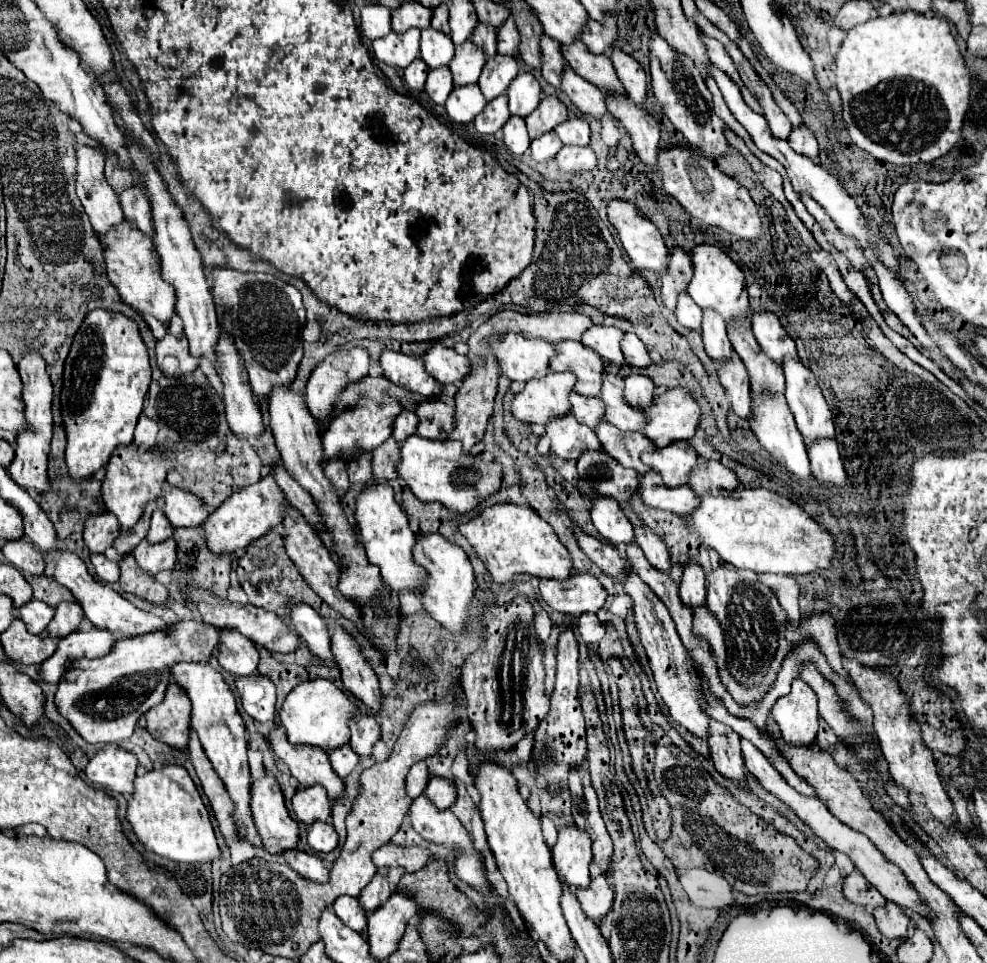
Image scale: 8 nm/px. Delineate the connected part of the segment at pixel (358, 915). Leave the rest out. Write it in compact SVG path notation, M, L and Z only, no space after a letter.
M348 895L338 897L334 901L334 913L342 923L346 923L350 929L358 933L366 927L366 913L362 911L362 907L358 905L358 899L354 897L348 897Z

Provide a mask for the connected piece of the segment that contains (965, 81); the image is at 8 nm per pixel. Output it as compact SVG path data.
M906 11L868 19L848 31L836 55L834 87L842 97L842 117L852 143L868 151L878 161L914 165L930 163L946 155L960 139L962 121L968 109L970 73L946 19Z

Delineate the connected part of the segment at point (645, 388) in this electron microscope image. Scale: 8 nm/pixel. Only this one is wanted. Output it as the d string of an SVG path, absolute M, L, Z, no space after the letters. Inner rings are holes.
M630 375L624 379L624 395L626 401L636 407L636 409L644 409L652 403L652 395L654 395L654 383L644 377L644 375Z

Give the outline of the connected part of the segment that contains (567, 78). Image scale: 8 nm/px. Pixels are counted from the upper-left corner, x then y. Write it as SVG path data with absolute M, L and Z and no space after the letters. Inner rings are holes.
M566 67L562 75L562 91L572 99L572 103L582 111L584 117L602 121L602 117L610 115L610 111L606 109L604 93L598 87L590 85L586 79L578 77L570 67Z

